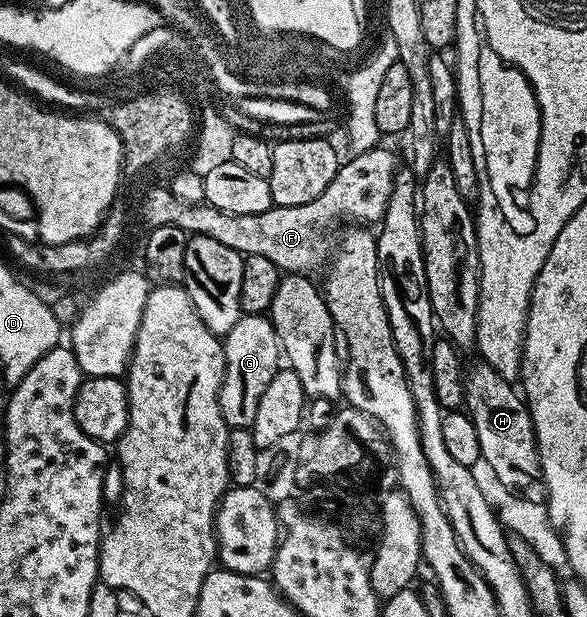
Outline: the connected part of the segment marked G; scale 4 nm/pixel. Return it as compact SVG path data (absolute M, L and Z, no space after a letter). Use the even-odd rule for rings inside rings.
M242 314L241 318L231 328L231 332L223 335L223 345L225 348L225 371L221 381L221 391L219 392L219 408L226 426L252 427L255 420L255 411L259 409L259 400L263 400L263 392L267 392L267 384L277 374L283 362L283 351L281 341L277 339L277 333L273 327L273 319L265 314Z

